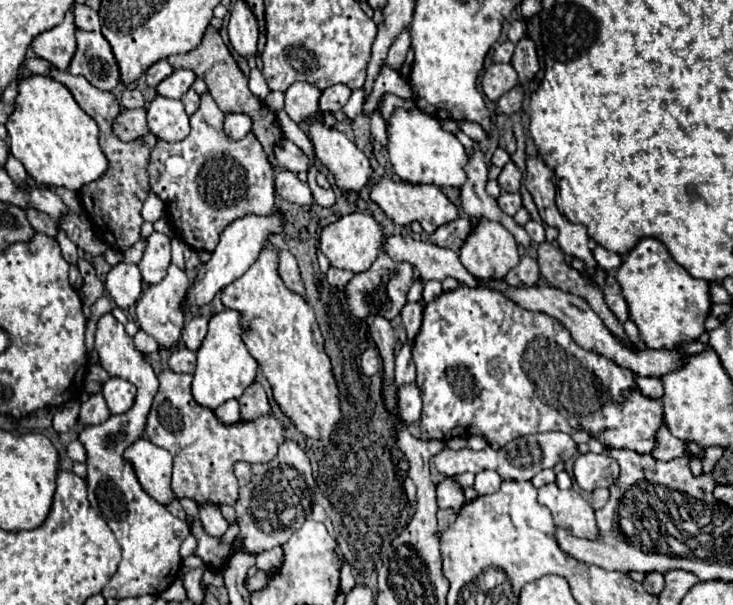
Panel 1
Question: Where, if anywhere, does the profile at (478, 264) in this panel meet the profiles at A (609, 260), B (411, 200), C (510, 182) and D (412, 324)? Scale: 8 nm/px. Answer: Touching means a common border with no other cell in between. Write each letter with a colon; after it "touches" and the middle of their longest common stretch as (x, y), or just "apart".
A: apart
B: apart
C: apart
D: apart

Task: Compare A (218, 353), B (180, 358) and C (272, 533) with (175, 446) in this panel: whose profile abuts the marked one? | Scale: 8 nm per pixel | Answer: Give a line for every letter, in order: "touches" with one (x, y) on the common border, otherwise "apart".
A: touches (194, 398)
B: touches (180, 372)
C: touches (250, 462)

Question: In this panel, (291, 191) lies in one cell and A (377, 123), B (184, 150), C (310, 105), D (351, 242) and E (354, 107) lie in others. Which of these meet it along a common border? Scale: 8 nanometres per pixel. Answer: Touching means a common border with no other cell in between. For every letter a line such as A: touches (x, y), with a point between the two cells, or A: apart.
A: apart
B: touches (274, 182)
C: apart
D: apart
E: apart

